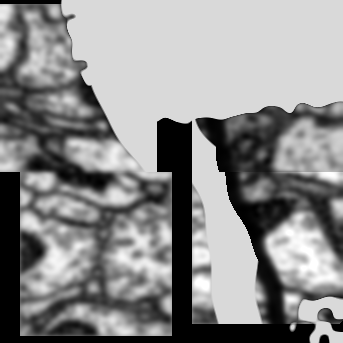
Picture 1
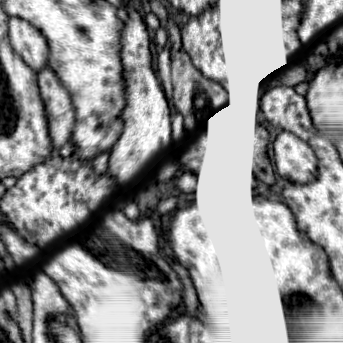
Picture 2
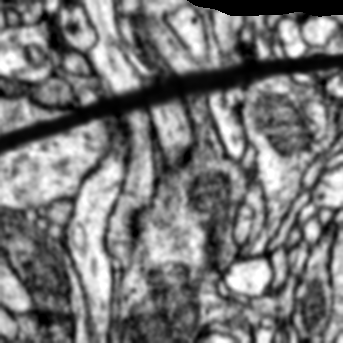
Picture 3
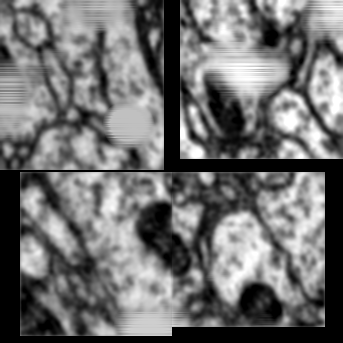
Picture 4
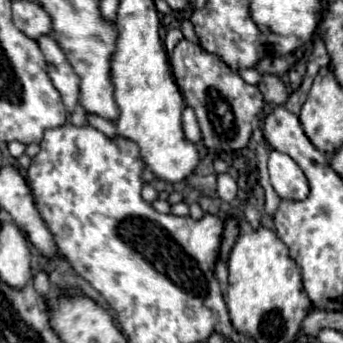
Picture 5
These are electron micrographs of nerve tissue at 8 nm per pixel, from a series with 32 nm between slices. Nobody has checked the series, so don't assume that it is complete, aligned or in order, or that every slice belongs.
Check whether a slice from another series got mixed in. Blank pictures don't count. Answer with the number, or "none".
3

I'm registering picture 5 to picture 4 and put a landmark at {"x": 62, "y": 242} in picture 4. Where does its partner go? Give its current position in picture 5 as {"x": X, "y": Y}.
{"x": 41, "y": 241}

